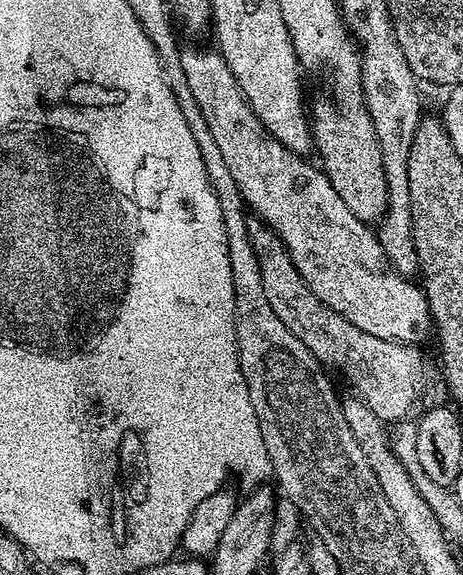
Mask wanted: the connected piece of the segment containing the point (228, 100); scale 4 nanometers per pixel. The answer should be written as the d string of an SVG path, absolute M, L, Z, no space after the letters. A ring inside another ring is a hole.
M190 46L179 53L180 64L184 76L188 80L188 88L192 90L192 100L204 112L204 120L208 120L208 132L212 132L212 140L224 155L224 164L228 164L228 172L232 172L232 180L236 180L236 188L240 192L243 203L249 213L266 225L272 227L276 236L288 248L288 256L292 256L292 264L296 264L296 272L312 288L316 300L320 300L332 312L340 312L348 324L356 324L364 332L372 336L380 336L382 340L392 340L403 344L421 343L426 329L432 326L430 309L421 285L412 283L388 260L384 248L380 244L377 233L367 223L352 216L348 204L340 200L340 192L332 188L326 173L317 165L314 166L303 155L293 154L280 140L276 140L260 124L256 112L248 104L248 100L240 92L240 84L236 84L236 76L228 68L217 49L197 50Z

